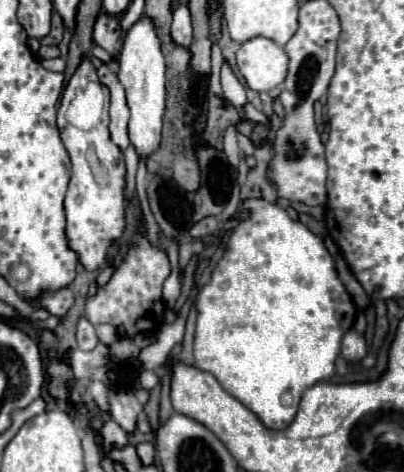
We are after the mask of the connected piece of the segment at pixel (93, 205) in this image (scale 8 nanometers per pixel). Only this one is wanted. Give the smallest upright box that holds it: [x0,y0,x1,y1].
[58,57,128,271]

